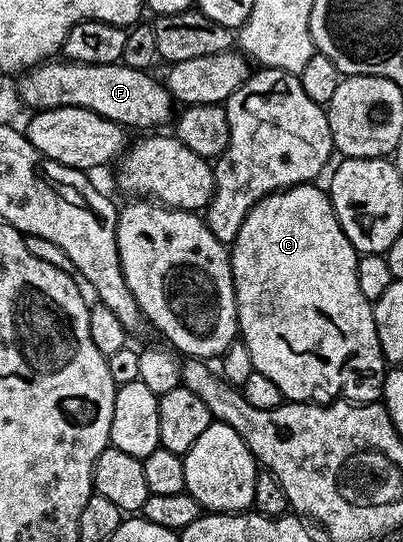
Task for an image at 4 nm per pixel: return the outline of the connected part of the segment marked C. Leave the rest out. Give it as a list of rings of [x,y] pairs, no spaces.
[[[319,183],[299,184],[293,188],[283,188],[281,192],[271,192],[266,198],[262,198],[250,210],[250,214],[246,214],[246,222],[242,222],[242,230],[238,230],[238,238],[234,238],[234,242],[230,246],[230,259],[232,262],[232,285],[236,291],[236,322],[238,325],[238,336],[242,343],[246,346],[246,350],[250,350],[250,362],[253,369],[262,374],[266,374],[266,378],[270,378],[270,382],[274,382],[274,386],[278,386],[278,390],[284,395],[285,401],[288,402],[311,402],[314,404],[327,404],[329,402],[355,402],[358,404],[370,404],[381,399],[384,391],[384,377],[386,375],[386,361],[380,343],[378,342],[378,330],[374,330],[374,314],[372,313],[373,301],[366,298],[366,294],[362,294],[361,288],[358,287],[358,253],[356,247],[350,242],[350,238],[346,238],[346,234],[342,230],[342,226],[338,222],[338,218],[334,214],[334,206],[332,205],[331,195],[327,191],[324,192],[319,188]]]

